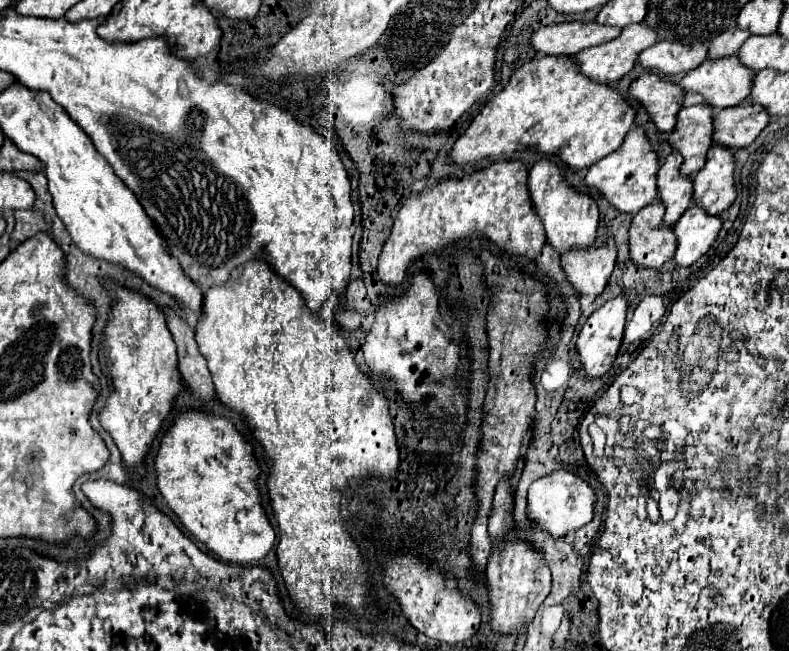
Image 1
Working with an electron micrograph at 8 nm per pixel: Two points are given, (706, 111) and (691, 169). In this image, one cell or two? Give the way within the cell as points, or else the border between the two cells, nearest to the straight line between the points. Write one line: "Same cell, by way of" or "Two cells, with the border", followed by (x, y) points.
Same cell, by way of (698, 159)

